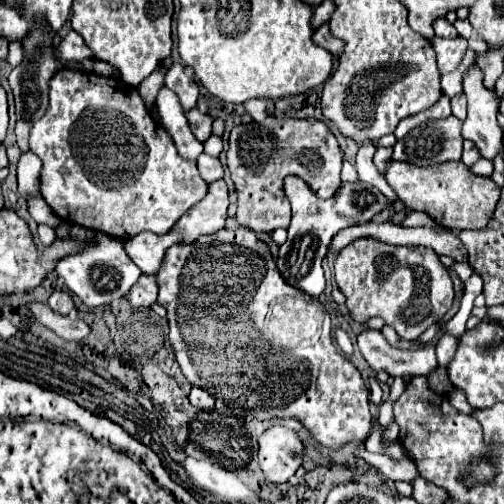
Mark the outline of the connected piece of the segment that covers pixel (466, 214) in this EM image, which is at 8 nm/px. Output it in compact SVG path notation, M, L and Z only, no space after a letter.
M389 161L385 179L397 193L399 201L405 203L407 211L423 211L437 225L451 231L485 227L487 221L493 217L501 193L493 179L473 175L461 161L443 163L437 167L411 167L409 163Z

